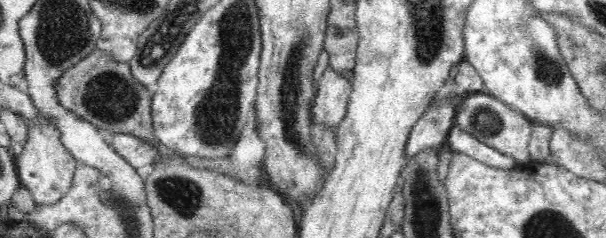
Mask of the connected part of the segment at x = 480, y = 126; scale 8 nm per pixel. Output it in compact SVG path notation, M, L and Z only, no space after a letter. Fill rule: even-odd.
M485 91L469 93L462 99L456 107L454 123L469 135L475 136L481 143L487 144L517 163L524 163L531 159L528 147L531 141L532 121L519 110L509 107Z

